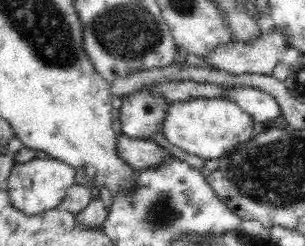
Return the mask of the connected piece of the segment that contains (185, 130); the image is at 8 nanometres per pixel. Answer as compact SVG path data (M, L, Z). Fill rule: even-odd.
M194 98L168 105L160 130L168 143L197 155L200 159L219 160L226 151L252 139L254 122L238 105L224 98Z

